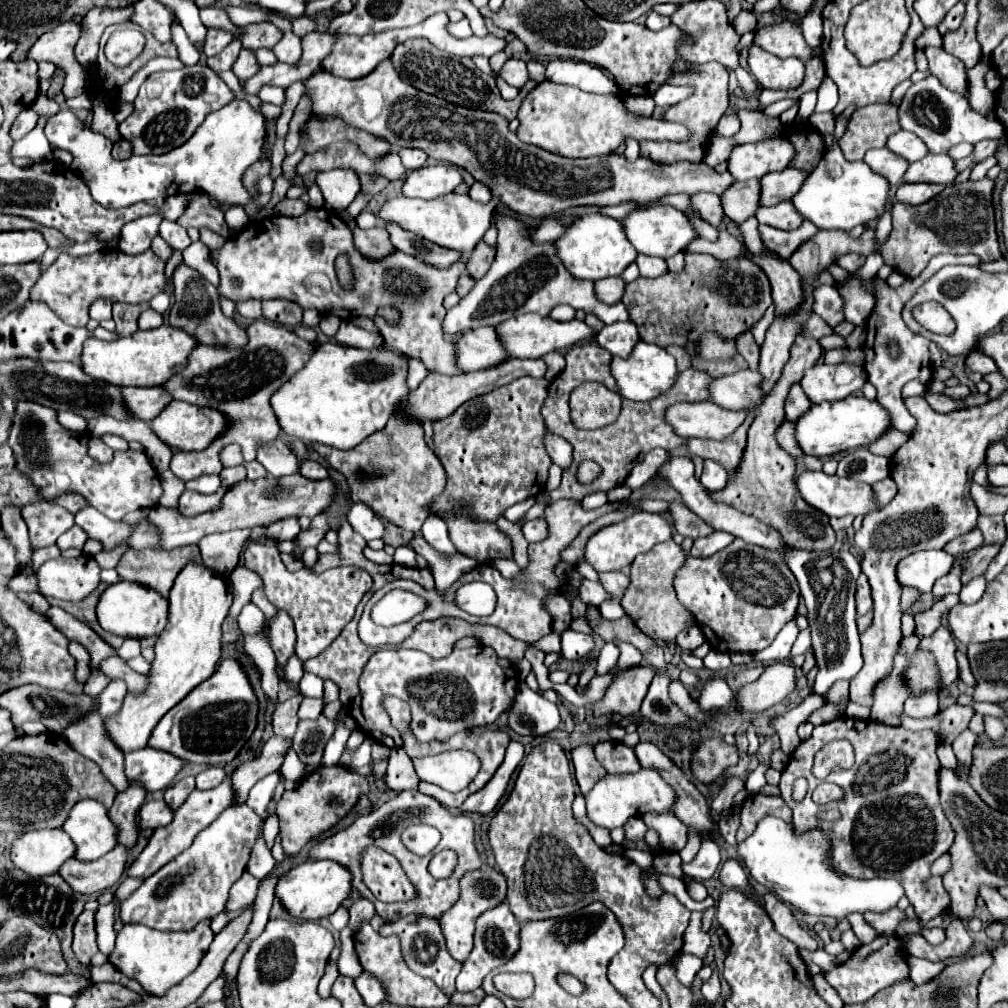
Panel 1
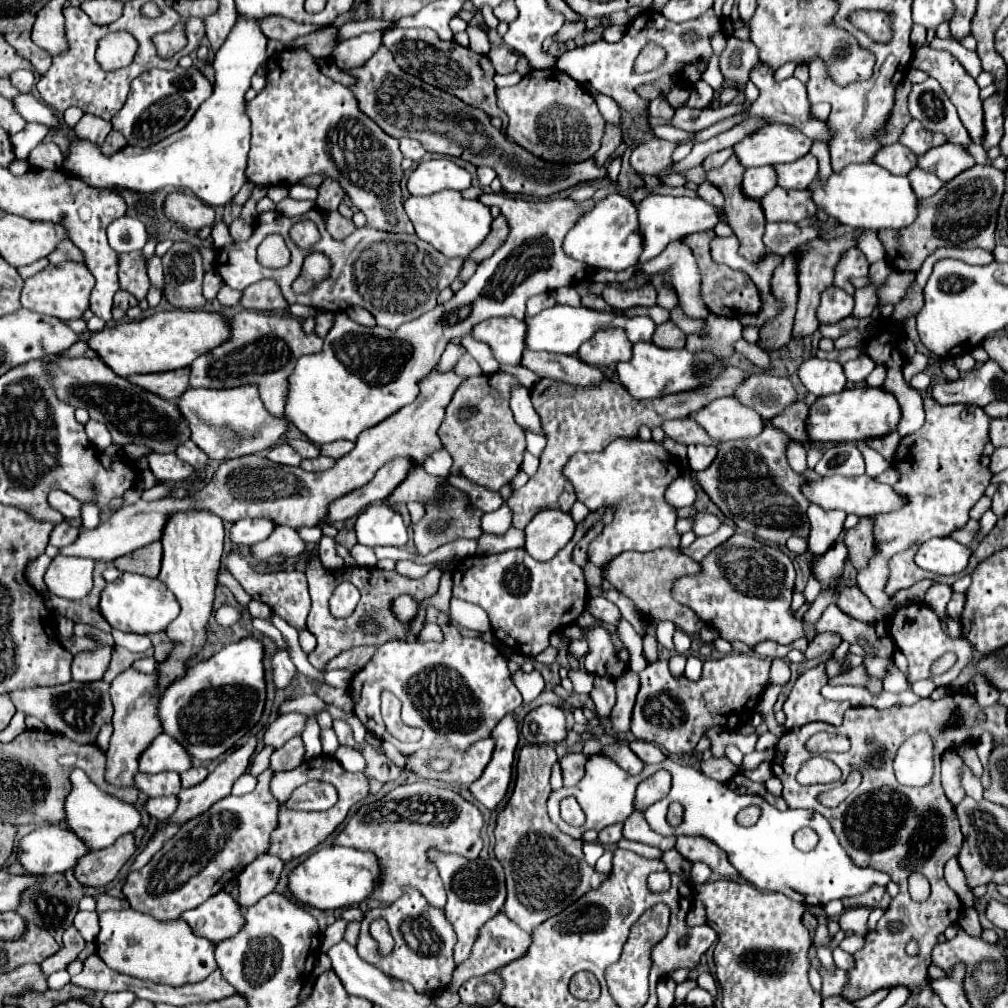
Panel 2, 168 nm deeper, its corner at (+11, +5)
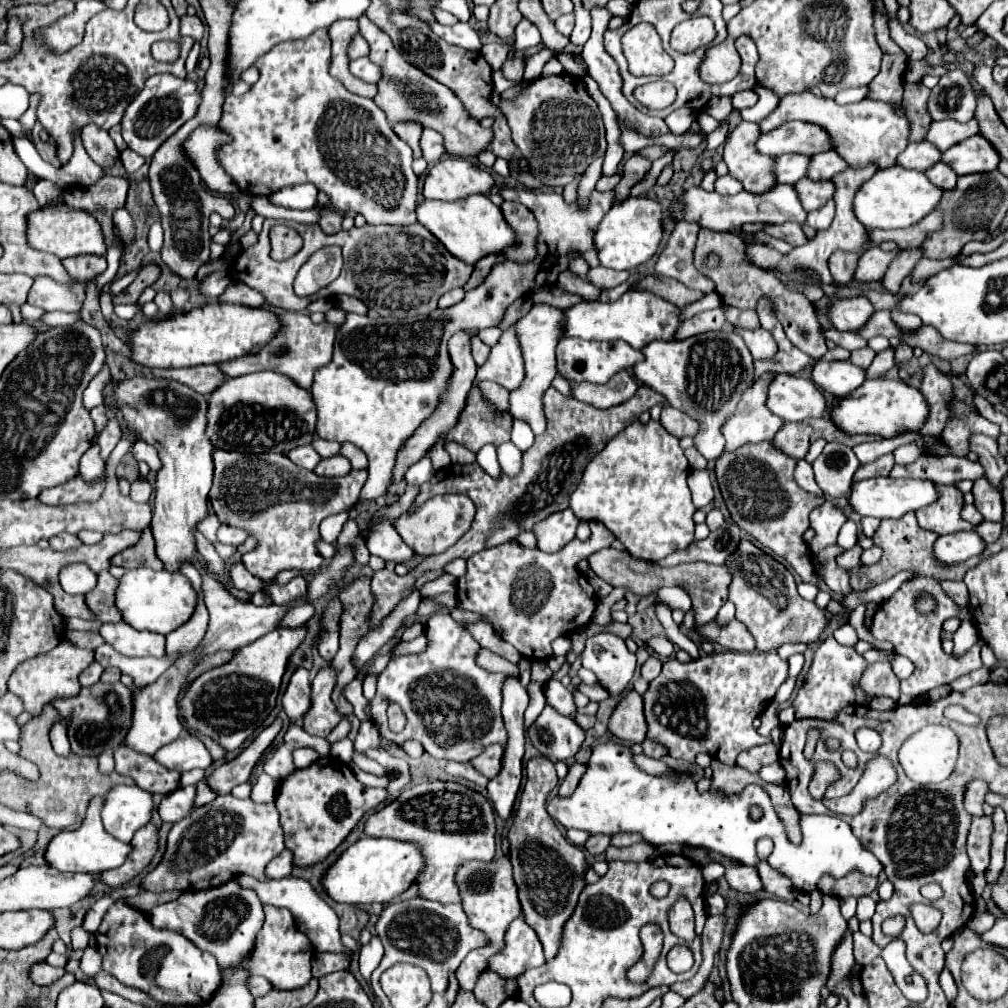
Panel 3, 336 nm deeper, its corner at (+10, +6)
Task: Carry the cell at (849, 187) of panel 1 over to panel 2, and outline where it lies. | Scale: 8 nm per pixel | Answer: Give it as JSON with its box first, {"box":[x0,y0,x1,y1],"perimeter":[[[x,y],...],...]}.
{"box":[809,164,919,228],"perimeter":[[[851,164],[843,168],[841,174],[831,174],[831,178],[823,184],[819,178],[809,186],[813,192],[813,200],[817,200],[817,208],[823,208],[833,220],[851,228],[905,228],[915,222],[919,210],[911,182],[907,176],[895,176],[877,164]]]}

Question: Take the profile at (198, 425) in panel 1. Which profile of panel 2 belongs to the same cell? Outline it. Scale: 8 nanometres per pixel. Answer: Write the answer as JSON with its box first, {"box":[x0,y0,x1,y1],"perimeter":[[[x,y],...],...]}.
{"box":[179,384,289,460],"perimeter":[[[245,384],[239,388],[191,388],[179,400],[185,420],[191,426],[191,440],[213,460],[229,460],[245,454],[265,452],[275,446],[275,442],[289,430],[289,420],[285,416],[273,416],[263,406],[259,390],[255,384]]]}

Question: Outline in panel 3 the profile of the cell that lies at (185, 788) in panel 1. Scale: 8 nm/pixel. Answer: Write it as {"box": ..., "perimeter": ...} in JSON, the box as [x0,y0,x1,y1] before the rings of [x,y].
{"box":[114,747,180,795],"perimeter":[[[118,747],[114,753],[116,771],[120,775],[132,777],[138,787],[150,791],[152,795],[168,795],[180,785],[180,773],[154,763],[150,755],[136,753],[128,747]]]}

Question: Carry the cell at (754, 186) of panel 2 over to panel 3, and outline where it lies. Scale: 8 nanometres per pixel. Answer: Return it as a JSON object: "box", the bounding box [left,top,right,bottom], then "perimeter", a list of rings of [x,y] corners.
{"box":[774,155,808,183],"perimeter":[[[782,155],[774,159],[776,183],[796,183],[806,175],[808,157],[806,155]]]}

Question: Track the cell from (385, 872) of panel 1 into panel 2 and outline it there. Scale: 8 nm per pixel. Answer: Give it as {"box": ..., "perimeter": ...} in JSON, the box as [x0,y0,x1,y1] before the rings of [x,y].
{"box":[361,890,457,994],"perimeter":[[[409,890],[405,892],[397,902],[381,908],[373,908],[371,912],[365,914],[365,920],[361,922],[361,932],[367,930],[369,922],[383,918],[389,924],[389,932],[395,940],[395,946],[389,956],[381,956],[377,960],[377,968],[401,982],[409,982],[415,992],[425,994],[425,992],[443,992],[451,984],[451,974],[453,974],[453,948],[457,944],[457,934],[449,920],[445,918],[443,908],[433,908],[427,904],[427,900],[417,892]]]}

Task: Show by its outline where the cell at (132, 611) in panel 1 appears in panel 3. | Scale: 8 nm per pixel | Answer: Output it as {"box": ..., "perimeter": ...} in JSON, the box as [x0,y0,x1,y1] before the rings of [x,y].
{"box":[116,567,196,635],"perimeter":[[[148,567],[130,569],[118,583],[116,607],[122,613],[122,619],[130,623],[134,629],[146,629],[154,633],[168,635],[182,623],[190,619],[196,607],[196,591],[192,589],[190,581],[180,573],[168,571],[154,571]]]}

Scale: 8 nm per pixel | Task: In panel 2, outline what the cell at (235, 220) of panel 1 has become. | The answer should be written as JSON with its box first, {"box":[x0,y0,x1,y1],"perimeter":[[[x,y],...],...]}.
{"box":[211,222,233,250],"perimeter":[[[219,222],[219,224],[213,226],[211,238],[213,238],[217,250],[221,250],[223,246],[227,246],[227,244],[233,242],[233,238],[231,238],[231,234],[229,234],[229,228],[227,228],[227,224],[223,224],[223,222]]]}

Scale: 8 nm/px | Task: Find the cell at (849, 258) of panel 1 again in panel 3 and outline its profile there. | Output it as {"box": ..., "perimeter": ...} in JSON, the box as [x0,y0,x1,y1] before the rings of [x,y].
{"box":[854,247,896,283],"perimeter":[[[872,247],[868,249],[860,261],[858,261],[858,269],[854,273],[854,281],[856,283],[870,283],[870,281],[880,281],[880,277],[884,275],[886,267],[890,265],[890,261],[894,259],[896,253],[886,253],[880,247]]]}

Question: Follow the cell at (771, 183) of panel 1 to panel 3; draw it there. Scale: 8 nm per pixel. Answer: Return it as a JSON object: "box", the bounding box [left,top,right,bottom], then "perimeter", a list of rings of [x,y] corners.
{"box":[806,151,848,181],"perimeter":[[[824,151],[822,155],[810,157],[810,167],[806,171],[806,177],[812,181],[824,181],[836,175],[838,171],[844,171],[848,163],[836,153],[836,151]]]}

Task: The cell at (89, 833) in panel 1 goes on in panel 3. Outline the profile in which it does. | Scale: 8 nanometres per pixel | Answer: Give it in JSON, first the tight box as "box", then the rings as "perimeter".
{"box":[102,785,152,843],"perimeter":[[[116,785],[104,795],[102,823],[110,835],[128,843],[136,829],[150,821],[152,795],[132,785]]]}

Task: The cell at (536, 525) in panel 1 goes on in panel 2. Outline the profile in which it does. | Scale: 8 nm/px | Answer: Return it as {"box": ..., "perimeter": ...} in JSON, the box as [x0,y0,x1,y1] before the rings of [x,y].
{"box":[525,510,575,562],"perimeter":[[[541,510],[525,528],[525,550],[539,562],[551,560],[575,534],[571,514],[561,510]]]}

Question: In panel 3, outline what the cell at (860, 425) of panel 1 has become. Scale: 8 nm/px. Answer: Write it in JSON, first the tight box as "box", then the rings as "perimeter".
{"box":[830,379,928,437],"perimeter":[[[874,379],[862,383],[862,387],[854,389],[848,397],[840,399],[830,409],[832,423],[850,435],[880,435],[880,437],[894,437],[906,431],[918,431],[926,421],[928,409],[922,393],[906,385],[904,381],[890,381],[890,379]]]}

